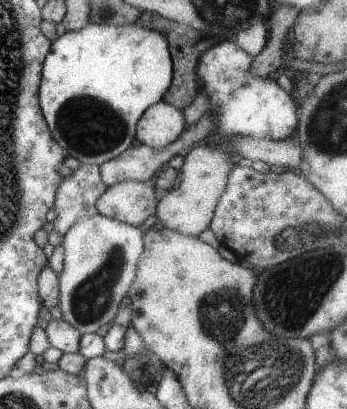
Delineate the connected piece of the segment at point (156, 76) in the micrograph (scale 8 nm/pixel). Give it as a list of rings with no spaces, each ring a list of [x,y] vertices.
[[[89,22],[81,30],[66,31],[51,43],[42,70],[40,106],[57,144],[82,165],[102,165],[133,146],[139,118],[145,110],[163,100],[173,82],[174,66],[163,34],[139,24]]]

